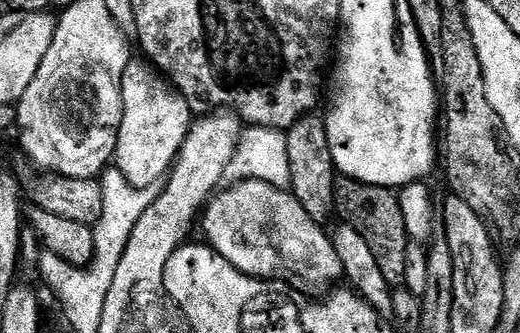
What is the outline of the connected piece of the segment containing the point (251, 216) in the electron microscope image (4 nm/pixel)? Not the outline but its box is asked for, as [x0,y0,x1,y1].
[200,180,345,294]

